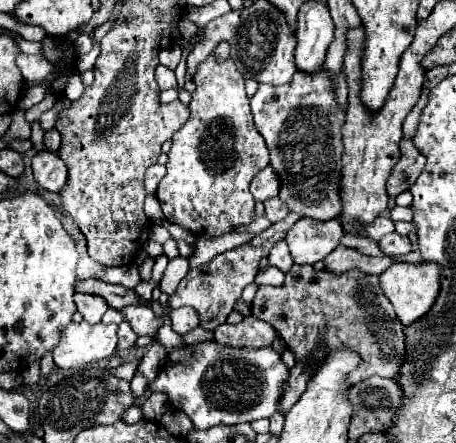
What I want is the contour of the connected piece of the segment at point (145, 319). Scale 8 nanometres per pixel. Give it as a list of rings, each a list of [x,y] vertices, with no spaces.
[[[124,306],[122,308],[122,314],[124,318],[130,322],[132,330],[138,334],[138,336],[154,336],[158,332],[158,328],[162,326],[162,318],[156,318],[152,308],[148,306]]]

